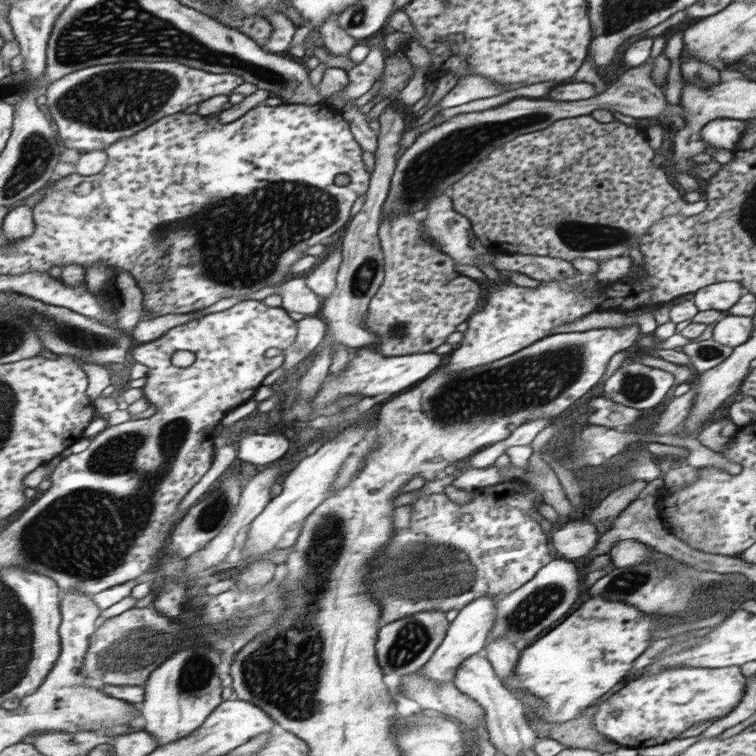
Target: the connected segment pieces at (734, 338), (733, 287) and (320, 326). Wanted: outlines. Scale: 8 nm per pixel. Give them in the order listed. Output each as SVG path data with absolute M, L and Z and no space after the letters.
M727 315L714 324L711 339L719 344L735 348L750 338L753 328L752 317Z
M735 281L716 282L693 293L693 304L698 311L726 311L745 293L745 288Z
M318 315L304 316L298 320L295 339L289 347L282 350L284 359L280 367L289 372L299 362L304 362L321 345L326 329L326 324Z

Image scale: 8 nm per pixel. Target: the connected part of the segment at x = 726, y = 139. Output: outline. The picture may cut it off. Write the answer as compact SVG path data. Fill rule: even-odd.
M720 118L713 121L707 121L706 125L699 130L700 142L707 142L711 148L723 148L731 151L737 138L745 130L745 121Z

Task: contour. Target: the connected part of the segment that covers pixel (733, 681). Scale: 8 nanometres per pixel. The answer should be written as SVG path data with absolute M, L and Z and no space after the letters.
M739 667L669 668L631 680L597 704L591 715L593 726L609 741L627 748L645 748L669 742L701 720L721 718L735 708L743 696L743 676Z

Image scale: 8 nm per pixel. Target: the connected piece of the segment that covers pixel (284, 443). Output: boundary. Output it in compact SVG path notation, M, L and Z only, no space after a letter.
M253 434L241 436L238 441L238 462L247 464L267 464L284 458L289 450L289 442L280 434Z

